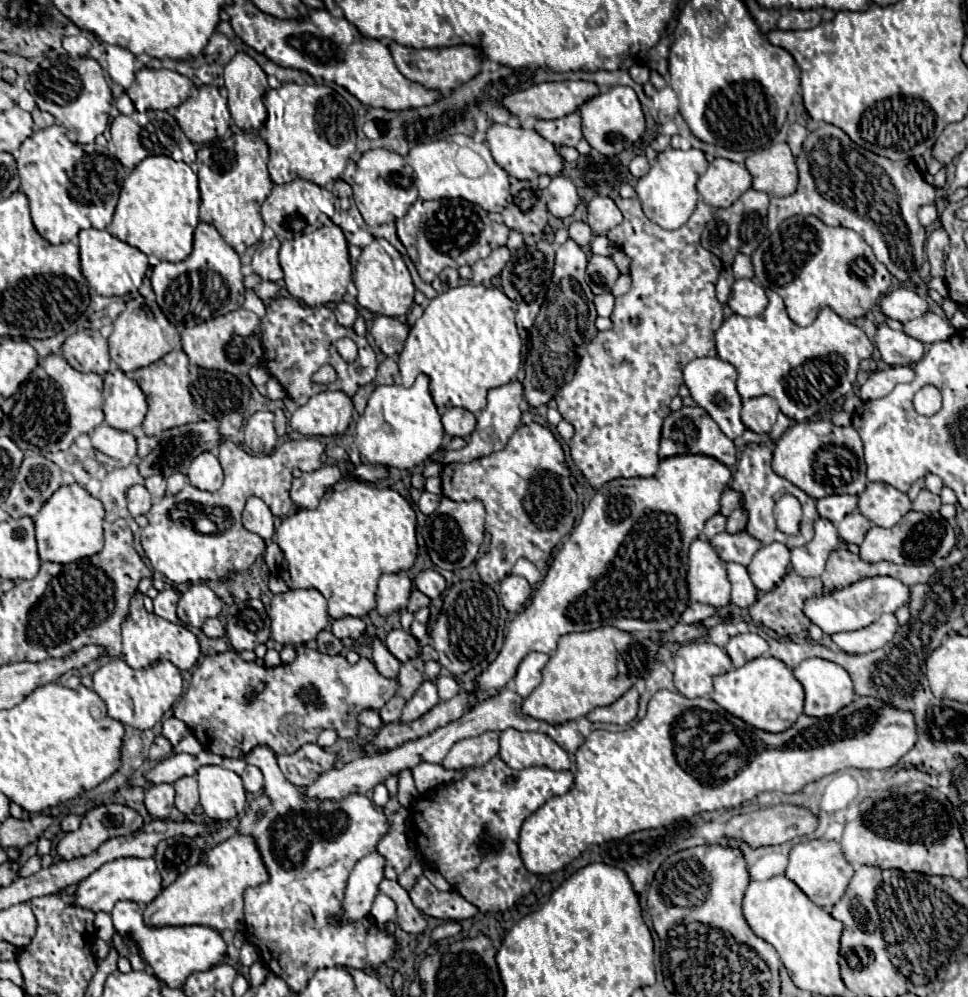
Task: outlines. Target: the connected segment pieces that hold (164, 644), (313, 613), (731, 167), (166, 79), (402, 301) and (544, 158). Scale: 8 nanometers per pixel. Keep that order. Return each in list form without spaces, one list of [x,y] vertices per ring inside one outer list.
[[[136,591],[130,601],[130,611],[122,623],[122,659],[132,669],[142,669],[156,659],[166,659],[174,663],[180,671],[186,671],[196,665],[198,655],[200,655],[200,645],[198,645],[196,635],[188,631],[184,625],[174,625],[154,613],[148,613],[142,605],[142,593]]]
[[[290,589],[286,593],[278,593],[272,597],[270,605],[270,621],[272,621],[272,639],[284,645],[298,645],[316,635],[328,625],[328,609],[326,599],[318,589]]]
[[[714,159],[698,179],[702,199],[712,207],[730,207],[744,191],[752,187],[748,169],[730,159]]]
[[[140,69],[136,73],[135,85],[126,93],[138,112],[168,111],[190,97],[190,87],[192,81],[180,73],[168,69]]]
[[[375,239],[366,245],[358,257],[354,285],[358,289],[358,303],[376,313],[388,317],[402,317],[410,311],[414,303],[414,285],[410,272],[403,261],[401,254],[385,239]]]
[[[492,125],[488,129],[488,147],[492,151],[492,157],[506,169],[508,175],[516,179],[536,179],[538,175],[550,175],[556,177],[562,171],[562,157],[556,151],[556,147],[546,141],[542,135],[538,135],[534,129],[524,127],[510,127],[510,125]]]

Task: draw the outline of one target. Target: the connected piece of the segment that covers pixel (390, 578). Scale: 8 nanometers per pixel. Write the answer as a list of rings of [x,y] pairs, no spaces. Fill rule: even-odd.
[[[406,573],[382,575],[376,591],[376,611],[382,617],[388,617],[392,613],[398,613],[400,609],[406,609],[410,589],[412,589],[412,581]]]

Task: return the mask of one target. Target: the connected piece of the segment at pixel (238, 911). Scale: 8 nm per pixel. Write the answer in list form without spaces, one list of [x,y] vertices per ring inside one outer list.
[[[232,835],[218,847],[210,849],[206,865],[194,865],[186,873],[182,873],[172,885],[168,885],[152,903],[144,907],[144,923],[150,927],[164,927],[164,925],[206,925],[214,927],[218,931],[230,929],[230,931],[240,931],[244,927],[244,889],[254,887],[260,883],[268,881],[266,867],[262,865],[262,857],[258,857],[258,849],[254,845],[254,839],[242,837],[242,835]]]

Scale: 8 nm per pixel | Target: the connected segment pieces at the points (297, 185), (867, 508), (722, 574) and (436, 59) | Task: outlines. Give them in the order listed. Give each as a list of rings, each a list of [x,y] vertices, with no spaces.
[[[294,179],[286,185],[274,185],[270,197],[262,203],[262,219],[276,233],[276,237],[284,241],[311,233],[322,226],[335,225],[330,216],[321,212],[320,208],[334,208],[332,193],[310,181]]]
[[[868,483],[858,499],[858,509],[878,527],[894,527],[912,509],[912,503],[906,493],[890,485]]]
[[[696,539],[690,545],[686,583],[692,603],[698,601],[716,609],[730,603],[730,581],[726,577],[726,569],[722,561],[718,561],[714,547],[704,539]]]
[[[398,43],[388,45],[398,71],[414,83],[420,83],[426,89],[434,89],[440,93],[458,89],[462,83],[470,81],[480,71],[480,53],[470,45],[456,45],[444,49],[412,49]]]

